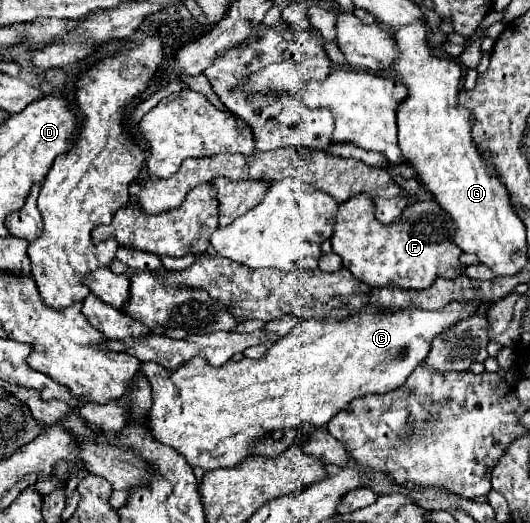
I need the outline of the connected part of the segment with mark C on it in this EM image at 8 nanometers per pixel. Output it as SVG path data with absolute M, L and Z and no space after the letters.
M454 302L438 312L410 310L410 318L402 318L402 312L380 314L374 306L366 306L366 310L356 312L346 320L300 320L300 324L280 342L274 342L260 360L230 360L220 368L212 368L206 360L194 358L176 370L166 370L164 366L146 362L142 364L142 374L152 386L152 408L148 410L144 424L154 440L174 448L192 468L200 466L208 472L234 466L250 456L254 442L268 432L266 426L272 426L272 430L292 430L302 424L326 428L330 418L344 410L354 398L386 394L400 388L408 374L426 358L430 342L440 336L444 328L472 316L474 308L476 306L470 302Z

